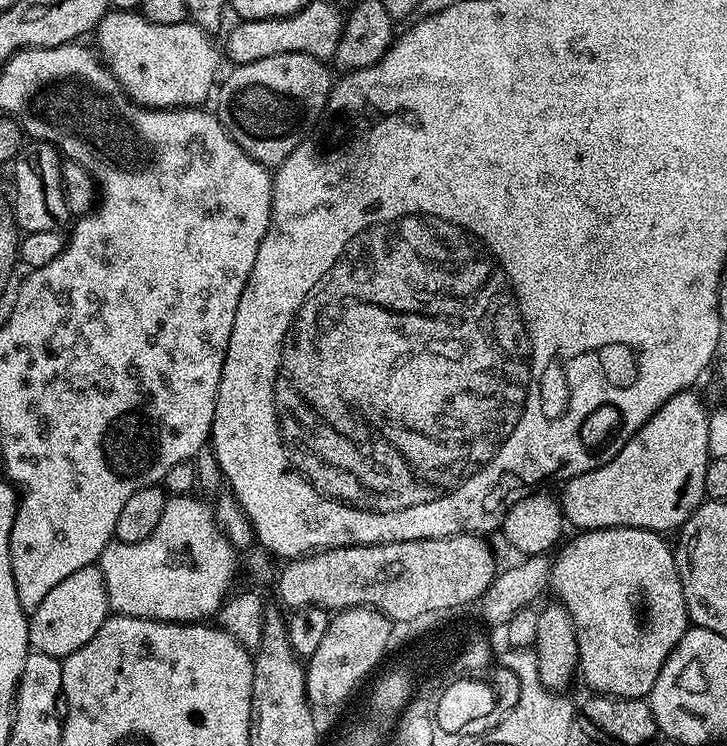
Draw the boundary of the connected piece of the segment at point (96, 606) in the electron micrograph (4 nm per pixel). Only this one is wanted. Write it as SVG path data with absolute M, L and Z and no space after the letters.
M91 564L82 570L74 570L70 578L62 578L62 582L58 582L58 586L42 598L42 603L30 614L28 643L42 654L57 658L69 656L74 654L74 650L86 646L94 634L98 634L109 615L104 575L96 564Z

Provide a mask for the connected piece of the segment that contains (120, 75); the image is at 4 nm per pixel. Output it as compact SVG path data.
M109 10L96 25L95 36L99 55L111 70L113 78L124 88L128 99L135 104L141 104L144 108L195 108L203 105L208 95L208 99L213 95L217 83L216 67L222 56L217 45L216 48L212 45L213 37L198 25L185 22L158 26L158 22L150 22L136 10Z

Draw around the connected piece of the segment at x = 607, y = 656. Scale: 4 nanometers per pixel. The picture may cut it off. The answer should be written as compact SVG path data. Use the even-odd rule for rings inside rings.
M594 528L581 531L576 537L561 550L552 560L552 576L550 579L551 591L556 591L555 599L563 604L564 609L572 616L572 622L576 627L576 641L578 642L578 654L580 663L578 665L578 676L589 684L593 693L602 696L621 696L622 698L634 698L643 700L648 697L650 690L658 676L658 670L662 668L662 662L674 650L676 643L682 638L682 634L688 631L690 621L686 602L682 594L682 582L678 578L676 569L676 557L670 544L659 532L651 532L645 528Z

